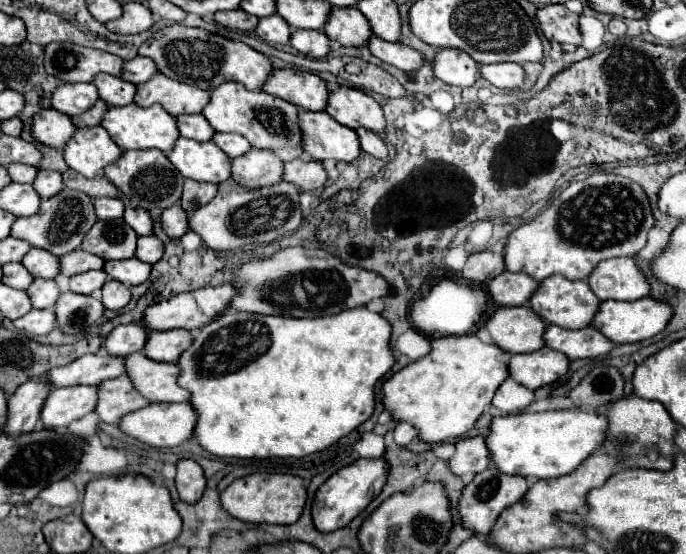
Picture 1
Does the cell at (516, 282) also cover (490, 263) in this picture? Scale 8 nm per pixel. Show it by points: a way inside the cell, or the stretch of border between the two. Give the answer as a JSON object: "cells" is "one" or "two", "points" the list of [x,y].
{"cells":"two","points":[[483,286],[487,284],[487,282],[490,282],[494,277],[500,275],[500,273],[503,273],[505,270]]}

